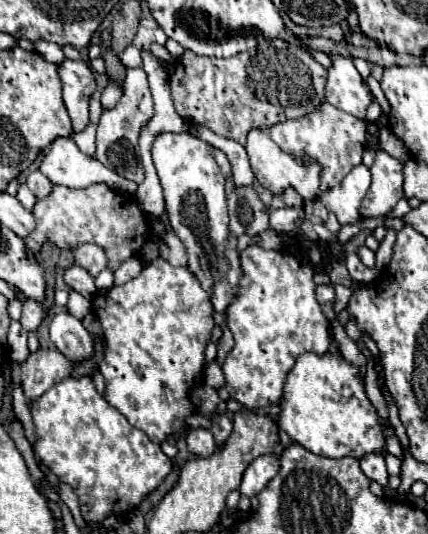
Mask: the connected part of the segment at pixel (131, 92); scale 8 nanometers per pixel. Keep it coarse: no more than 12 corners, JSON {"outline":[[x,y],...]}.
{"outline":[[142,67],[128,69],[120,101],[102,111],[96,159],[144,181],[140,131],[154,115]]}

